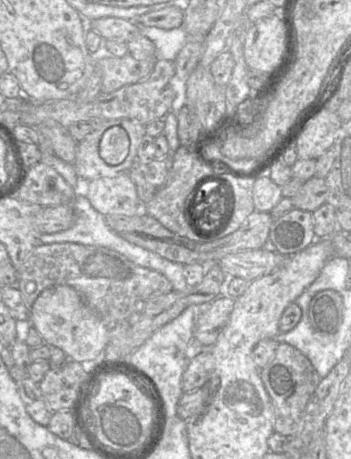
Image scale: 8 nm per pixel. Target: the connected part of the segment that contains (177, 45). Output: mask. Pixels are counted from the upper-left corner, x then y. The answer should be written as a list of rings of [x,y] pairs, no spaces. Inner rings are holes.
[[[135,17],[126,20],[137,25],[140,29],[140,34],[144,35],[154,43],[157,59],[174,61],[177,54],[188,40],[188,35],[185,29],[183,27],[178,27],[165,30],[156,27],[147,27],[140,24],[138,18],[139,17]]]

